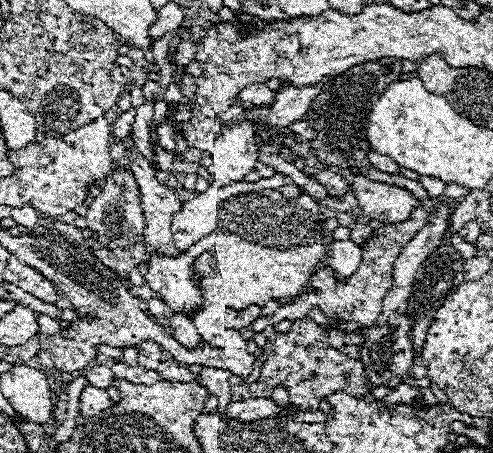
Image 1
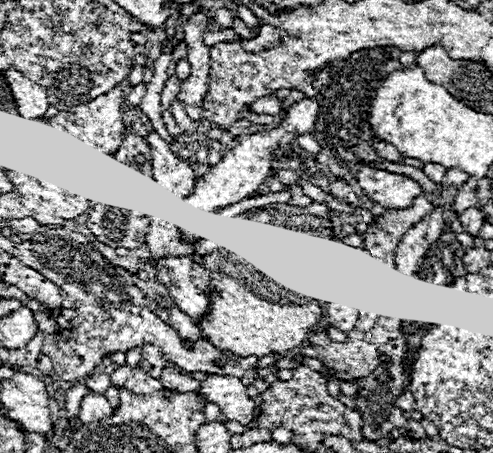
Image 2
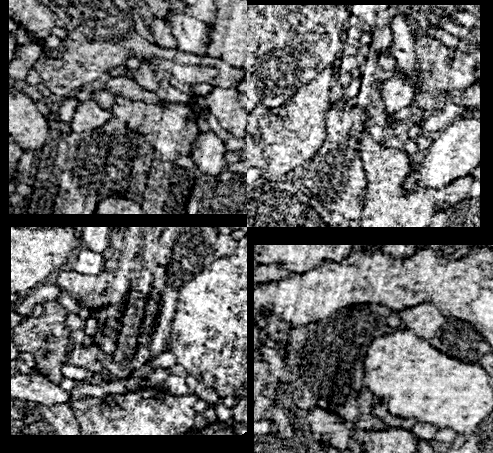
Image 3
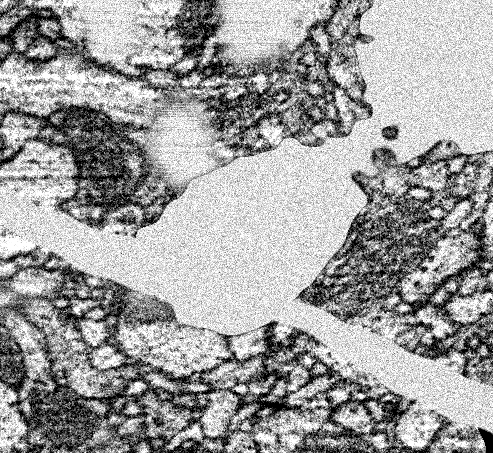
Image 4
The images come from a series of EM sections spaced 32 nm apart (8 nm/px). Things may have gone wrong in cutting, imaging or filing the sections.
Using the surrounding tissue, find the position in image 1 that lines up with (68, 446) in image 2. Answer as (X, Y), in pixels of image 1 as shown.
(68, 437)

